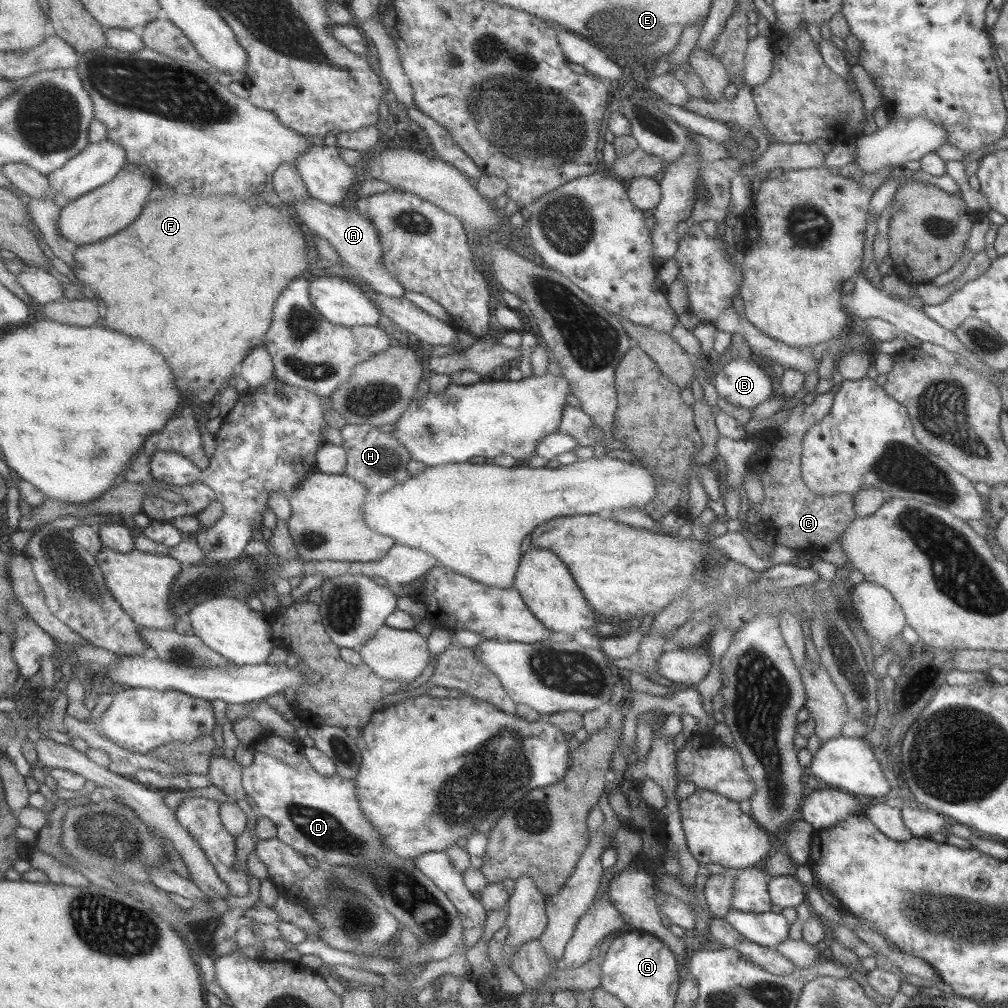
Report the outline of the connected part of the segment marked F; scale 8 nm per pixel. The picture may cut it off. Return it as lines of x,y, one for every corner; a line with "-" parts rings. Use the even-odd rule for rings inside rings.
176,193
173,197
167,197
161,201
150,201
138,220
113,237
78,247
75,252
75,264
71,267
76,278
71,282
78,287
79,291
83,292
82,290
89,288
101,298
104,306
104,318
100,320
100,323
103,327
107,326
107,329
111,330
111,326
113,326
113,330
117,330
121,334
131,332
133,338
141,338
147,344
159,348
159,352
167,358
167,362
171,362
174,380
184,380
184,386
189,386
192,394
205,402
211,402
217,394
223,392
223,388
227,386
232,376
238,375
239,368
246,356
249,356
257,347
266,344
266,336
271,330
276,302
287,290
290,282
295,278
307,277
310,274
307,272
307,270
311,270
308,266
309,260
307,260
307,245
309,245
309,240
307,241
303,236
303,224
297,222
294,214
289,209
273,207
263,197
243,200
233,194
217,197
207,194

